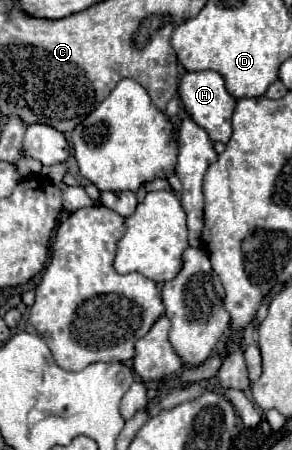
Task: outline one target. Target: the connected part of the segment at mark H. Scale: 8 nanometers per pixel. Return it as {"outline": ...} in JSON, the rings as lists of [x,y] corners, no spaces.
{"outline":[[[201,70],[201,72],[185,72],[179,82],[179,96],[187,110],[187,114],[193,118],[195,124],[199,124],[213,142],[227,144],[231,138],[231,114],[235,110],[235,98],[227,92],[223,76],[213,70]]]}

